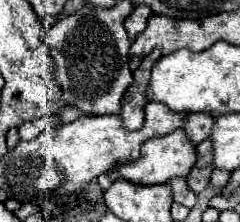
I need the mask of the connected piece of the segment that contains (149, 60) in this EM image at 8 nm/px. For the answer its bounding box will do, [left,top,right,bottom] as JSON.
[122,50,162,130]

